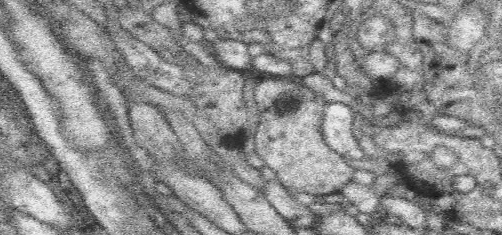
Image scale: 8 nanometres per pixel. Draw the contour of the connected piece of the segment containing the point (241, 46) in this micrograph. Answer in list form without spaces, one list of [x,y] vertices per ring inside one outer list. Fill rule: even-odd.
[[[241,37],[235,39],[217,39],[211,43],[213,56],[219,65],[229,69],[243,70],[252,66],[252,59],[249,55],[248,42]]]

